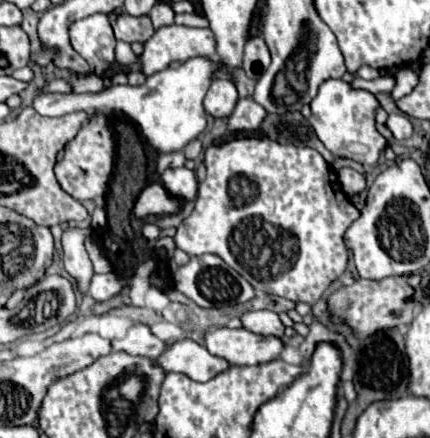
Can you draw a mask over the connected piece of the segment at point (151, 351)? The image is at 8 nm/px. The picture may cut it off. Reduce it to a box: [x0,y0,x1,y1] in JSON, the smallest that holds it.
[111,324,167,358]

